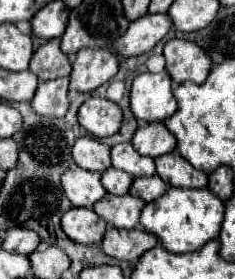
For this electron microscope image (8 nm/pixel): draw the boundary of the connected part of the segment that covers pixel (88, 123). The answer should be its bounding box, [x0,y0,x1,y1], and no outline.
[77,96,123,138]

